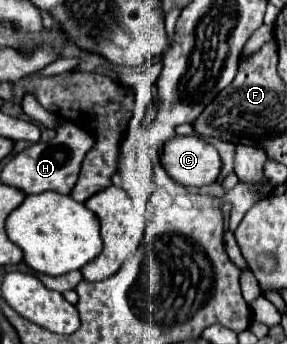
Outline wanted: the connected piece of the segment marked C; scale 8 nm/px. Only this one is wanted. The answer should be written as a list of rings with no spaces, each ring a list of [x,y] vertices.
[[[172,136],[162,144],[160,160],[164,170],[172,180],[182,186],[208,186],[220,176],[220,156],[202,138],[190,136]]]

